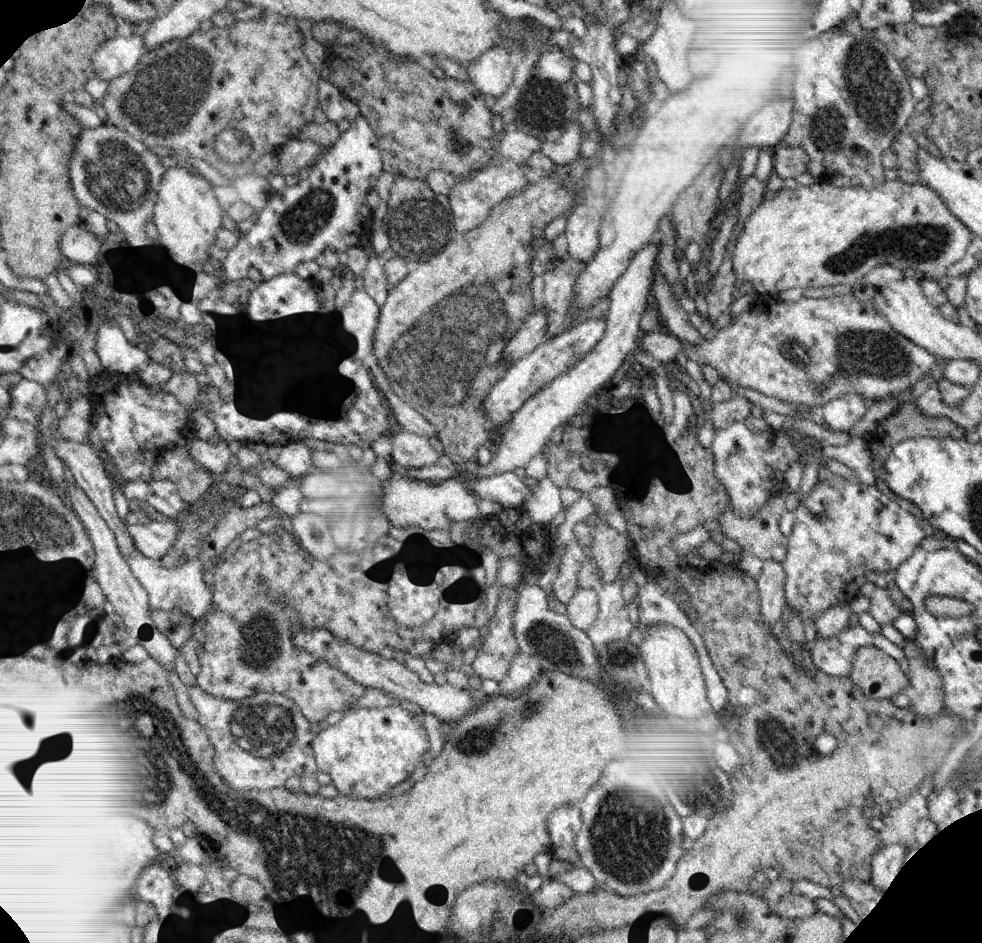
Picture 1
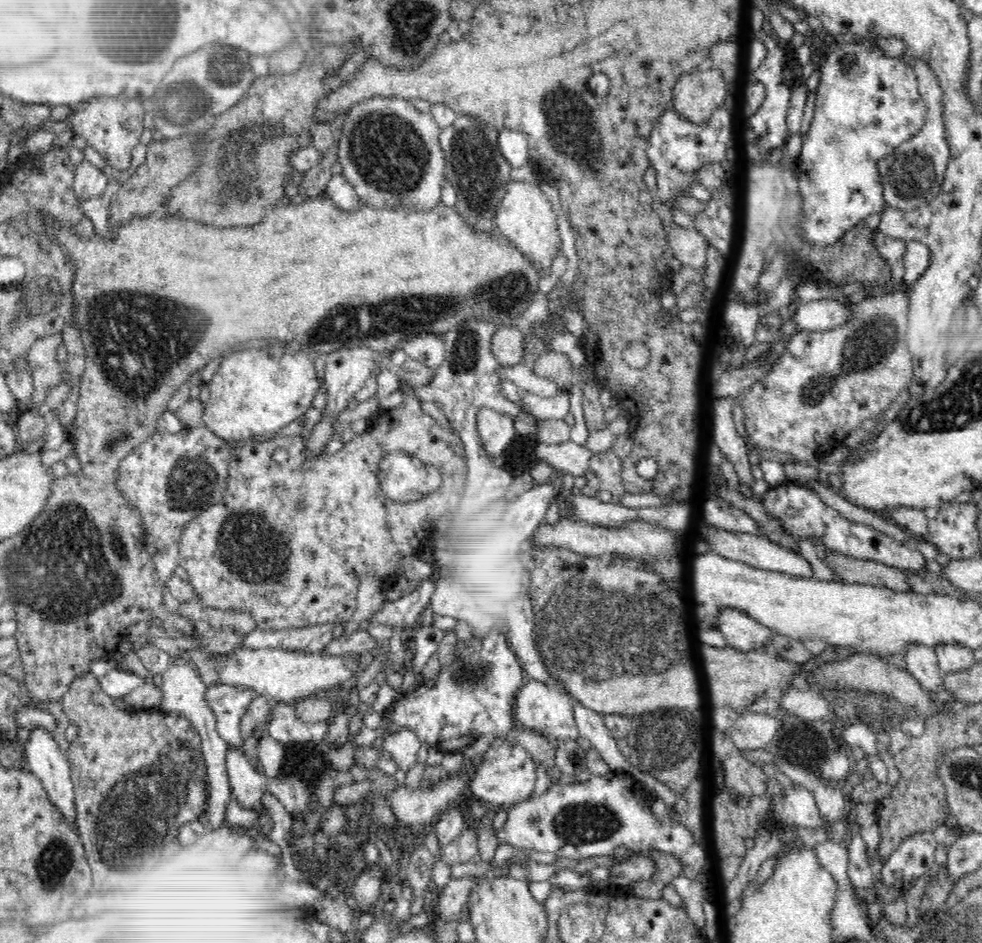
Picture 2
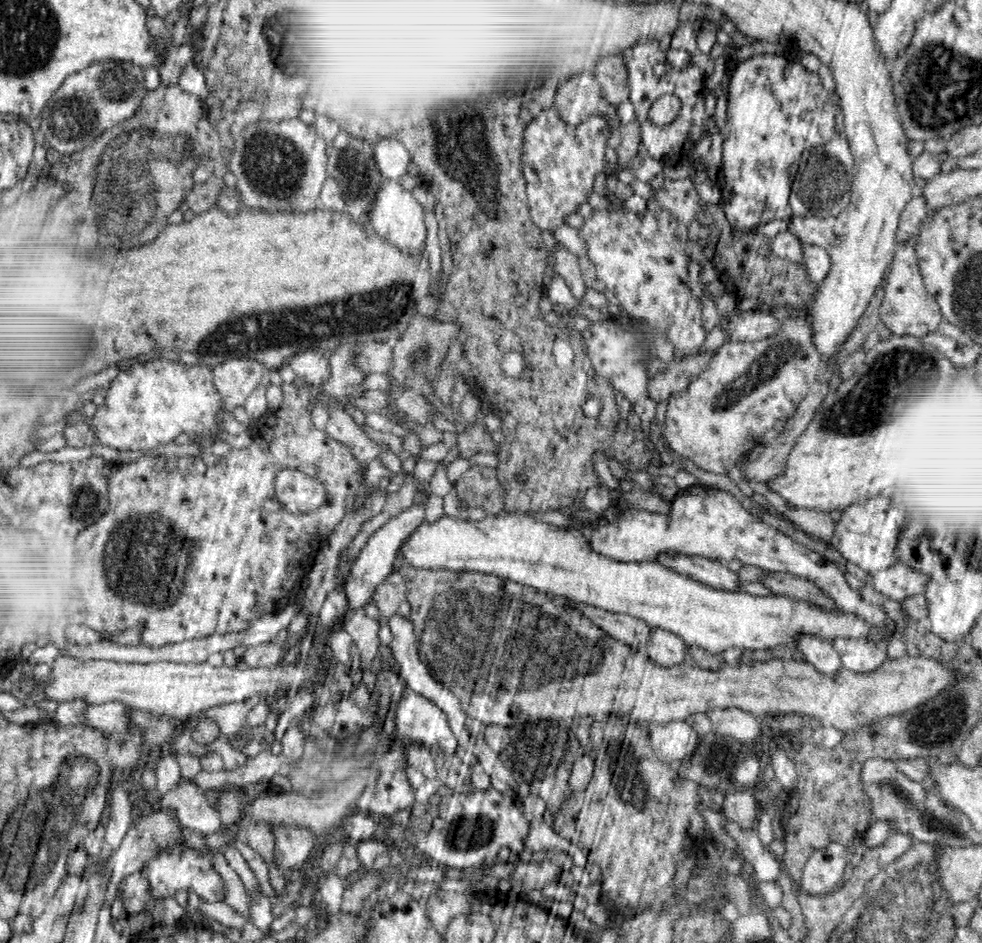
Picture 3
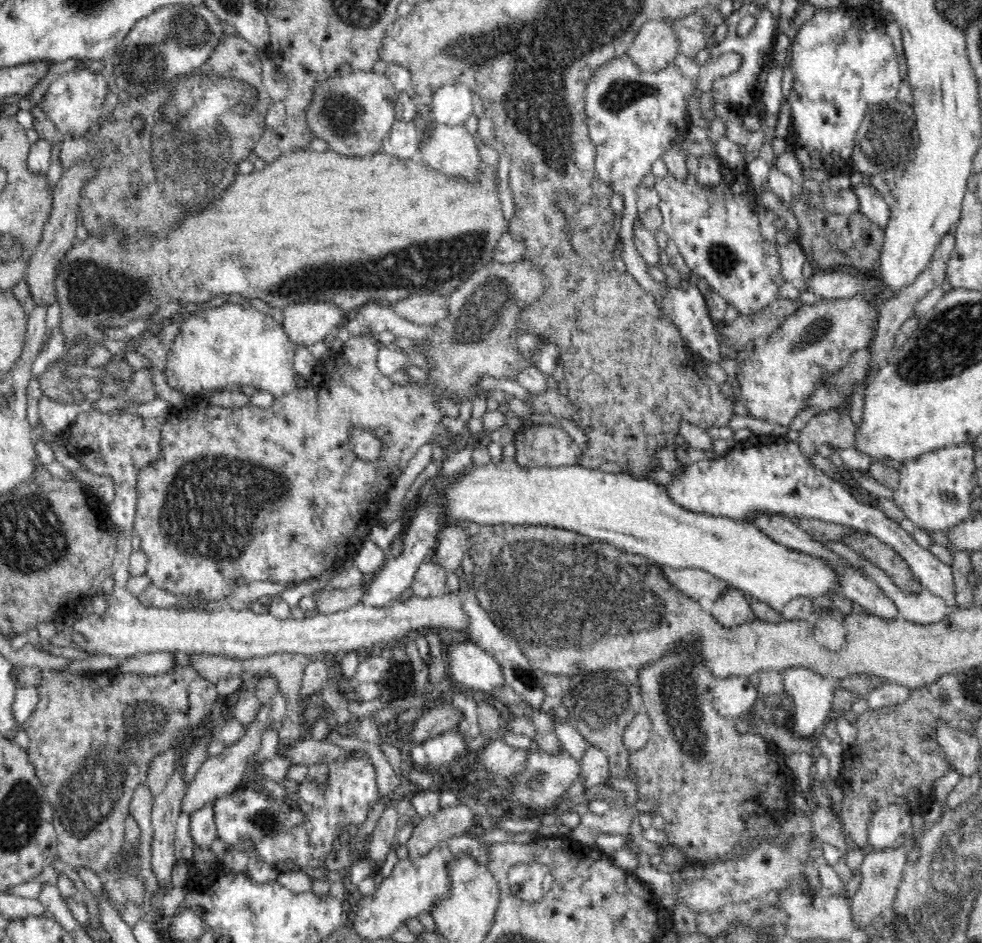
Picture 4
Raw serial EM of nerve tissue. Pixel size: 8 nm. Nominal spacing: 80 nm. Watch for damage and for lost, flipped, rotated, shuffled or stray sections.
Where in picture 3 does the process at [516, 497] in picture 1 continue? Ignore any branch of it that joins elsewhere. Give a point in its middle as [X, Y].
[374, 563]

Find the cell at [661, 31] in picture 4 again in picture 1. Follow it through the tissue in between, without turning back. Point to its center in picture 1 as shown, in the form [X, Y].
[876, 674]

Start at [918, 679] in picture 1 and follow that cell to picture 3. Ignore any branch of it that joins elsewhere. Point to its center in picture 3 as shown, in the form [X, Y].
[611, 74]

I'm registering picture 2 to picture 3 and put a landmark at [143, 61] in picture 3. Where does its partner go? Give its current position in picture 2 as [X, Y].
[256, 47]

